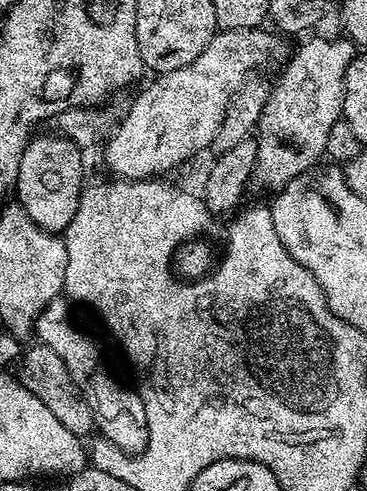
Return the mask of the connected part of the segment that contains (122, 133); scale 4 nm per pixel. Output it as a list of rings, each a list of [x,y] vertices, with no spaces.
[[[263,26],[217,30],[206,49],[202,49],[190,65],[157,74],[149,87],[142,88],[129,105],[124,120],[117,125],[116,132],[114,127],[103,144],[104,163],[113,171],[112,175],[117,179],[160,177],[163,171],[172,170],[191,155],[207,152],[240,86],[253,73],[259,72],[256,71],[259,67],[285,58],[285,40],[275,30],[264,30]]]

